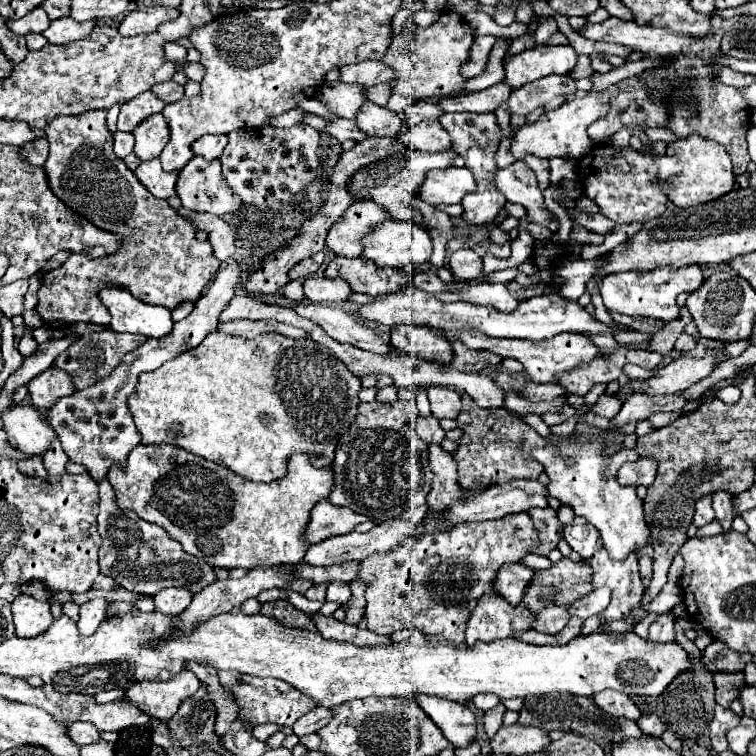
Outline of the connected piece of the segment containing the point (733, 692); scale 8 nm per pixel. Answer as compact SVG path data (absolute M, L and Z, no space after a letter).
M715 672L713 682L717 704L729 708L729 704L737 698L741 686L745 686L745 676L743 672Z

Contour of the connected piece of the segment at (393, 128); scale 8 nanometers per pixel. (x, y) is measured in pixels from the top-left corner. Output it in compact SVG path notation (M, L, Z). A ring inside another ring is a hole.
M365 102L357 114L357 126L369 136L389 136L393 138L399 132L401 120L395 112L377 106L373 102Z

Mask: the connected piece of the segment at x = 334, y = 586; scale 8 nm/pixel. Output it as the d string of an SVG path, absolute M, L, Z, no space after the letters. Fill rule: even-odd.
M331 582L327 586L327 600L337 602L337 604L345 604L351 598L351 588L345 582Z

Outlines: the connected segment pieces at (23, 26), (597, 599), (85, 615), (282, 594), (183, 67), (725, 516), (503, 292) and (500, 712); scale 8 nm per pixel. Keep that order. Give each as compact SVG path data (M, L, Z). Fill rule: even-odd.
M41 6L33 8L25 18L19 18L19 20L9 20L7 26L15 32L15 34L29 34L29 32L43 32L47 26L49 26L49 18L45 14L45 10Z
M595 588L593 592L589 592L587 596L583 596L581 600L573 602L573 606L569 608L571 616L579 616L579 618L589 618L593 614L601 614L611 600L611 590L609 588ZM577 610L581 610L581 614L577 614Z
M95 598L95 600L85 602L79 608L79 622L77 622L81 634L85 634L85 636L93 634L97 630L97 626L105 620L107 610L109 610L109 602L105 598Z
M274 588L273 590L264 590L260 592L257 599L260 603L266 603L270 601L275 601L277 599L287 599L286 590Z
M185 62L185 64L175 64L175 68L179 70L179 72L183 72L187 78L191 78L191 80L195 80L195 82L201 82L201 78L203 78L203 70L201 70L201 64L197 64L197 62Z
M717 490L717 492L713 492L713 510L723 524L723 530L731 530L731 520L733 520L733 514L731 514L732 498L733 495L726 491Z
M467 284L463 286L463 300L479 306L493 306L505 314L511 314L521 304L513 294L507 290L505 284Z
M500 702L496 707L485 712L484 730L489 739L496 734L503 724L503 716L507 708Z

